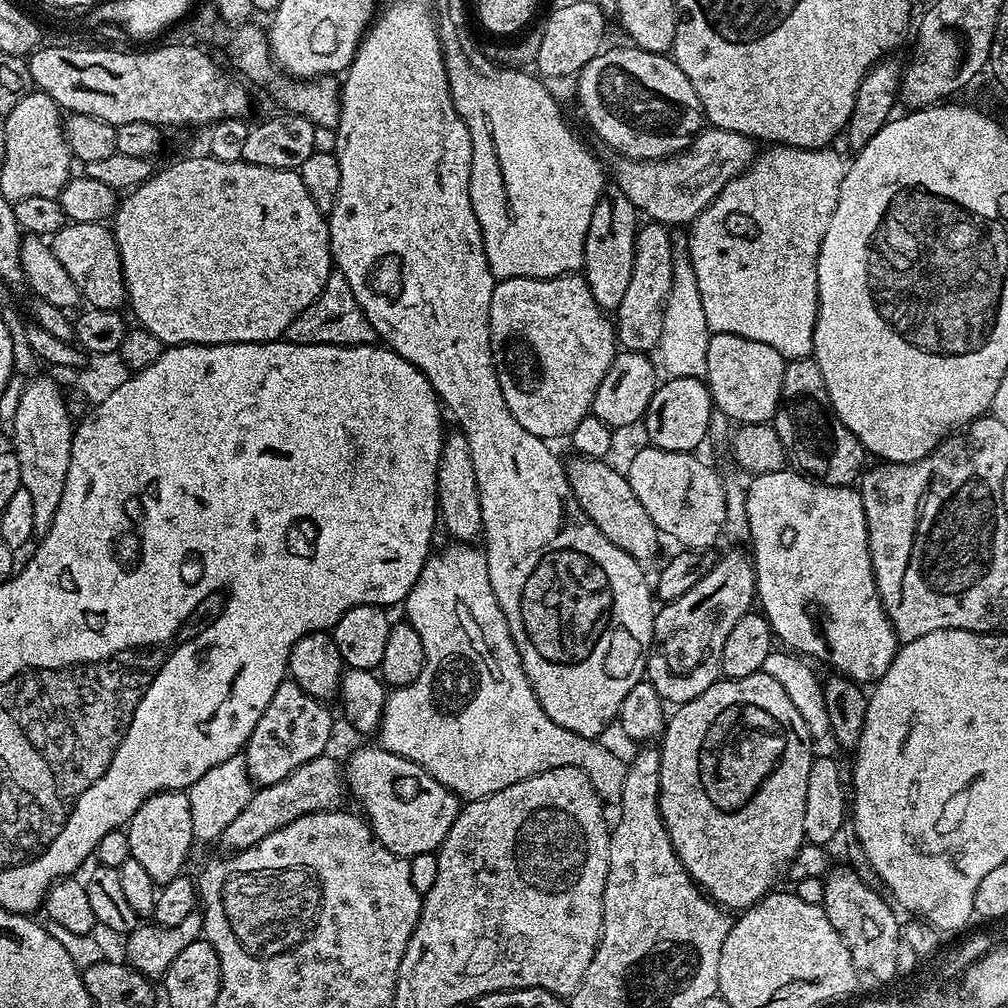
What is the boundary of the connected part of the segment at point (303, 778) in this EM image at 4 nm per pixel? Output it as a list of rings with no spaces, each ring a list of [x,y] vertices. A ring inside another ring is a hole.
[[[325,754],[311,759],[310,762],[294,769],[282,782],[263,785],[251,793],[250,802],[223,830],[218,841],[219,845],[223,846],[227,853],[232,854],[256,845],[258,841],[269,837],[282,826],[288,826],[299,817],[337,809],[341,805],[339,802],[342,794],[346,792],[346,781],[341,763],[337,763],[331,756]]]

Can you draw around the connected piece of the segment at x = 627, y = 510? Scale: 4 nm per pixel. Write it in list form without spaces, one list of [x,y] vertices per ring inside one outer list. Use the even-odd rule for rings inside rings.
[[[573,455],[572,461],[567,461],[566,471],[570,490],[574,490],[574,498],[582,506],[584,513],[622,550],[626,550],[633,558],[641,562],[647,562],[656,550],[656,546],[662,541],[662,533],[654,526],[650,514],[642,507],[642,502],[630,490],[630,482],[623,471],[611,468],[604,458],[595,456]]]

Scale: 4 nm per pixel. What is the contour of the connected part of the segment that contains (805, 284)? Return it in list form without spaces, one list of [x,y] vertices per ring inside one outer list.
[[[768,146],[757,155],[756,159],[748,165],[747,170],[741,175],[736,176],[730,182],[726,182],[724,189],[720,191],[714,198],[714,202],[710,202],[710,206],[706,206],[706,210],[702,210],[702,214],[698,214],[698,218],[692,221],[690,231],[687,233],[686,243],[688,245],[688,257],[692,260],[694,266],[694,278],[698,278],[698,294],[702,294],[702,306],[706,310],[706,322],[708,323],[709,332],[715,334],[738,334],[742,338],[754,338],[754,342],[766,342],[766,346],[774,346],[774,350],[778,350],[778,354],[784,356],[785,361],[789,360],[806,360],[812,356],[812,347],[814,346],[814,326],[818,318],[818,306],[820,299],[818,298],[818,254],[822,250],[822,238],[826,238],[826,226],[830,226],[830,218],[834,218],[834,206],[838,206],[838,194],[840,187],[844,181],[844,173],[846,171],[846,160],[843,160],[838,153],[835,152],[835,147],[829,146],[826,148],[789,148],[787,146]]]

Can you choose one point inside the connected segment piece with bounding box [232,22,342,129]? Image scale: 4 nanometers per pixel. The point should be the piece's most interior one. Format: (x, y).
(318, 99)

